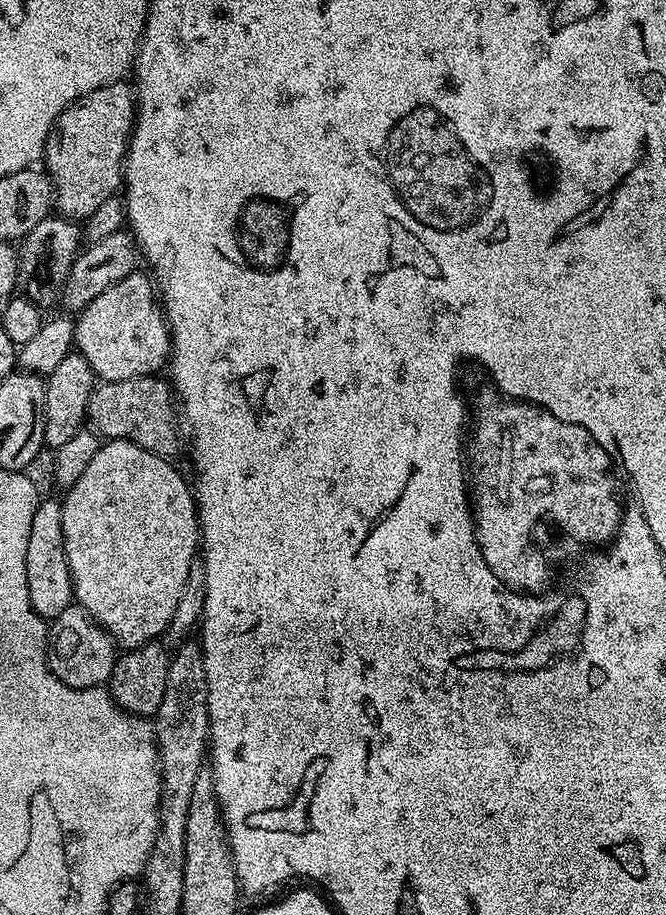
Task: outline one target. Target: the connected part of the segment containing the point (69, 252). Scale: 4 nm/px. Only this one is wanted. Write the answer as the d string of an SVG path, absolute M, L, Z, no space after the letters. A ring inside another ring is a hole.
M50 214L38 222L38 226L34 226L34 230L30 230L30 234L26 234L18 244L18 276L22 281L23 295L44 310L59 305L64 283L81 248L82 228L77 221Z

